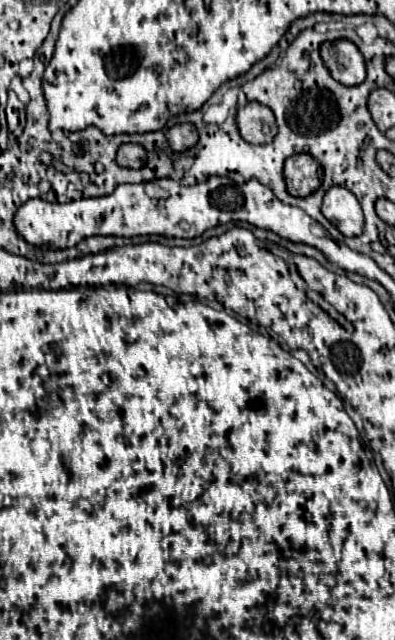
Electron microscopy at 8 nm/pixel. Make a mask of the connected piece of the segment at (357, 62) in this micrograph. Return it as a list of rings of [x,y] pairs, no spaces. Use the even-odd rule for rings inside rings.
[[[347,39],[321,43],[321,59],[331,77],[343,85],[359,85],[365,79],[365,61],[357,45]]]

